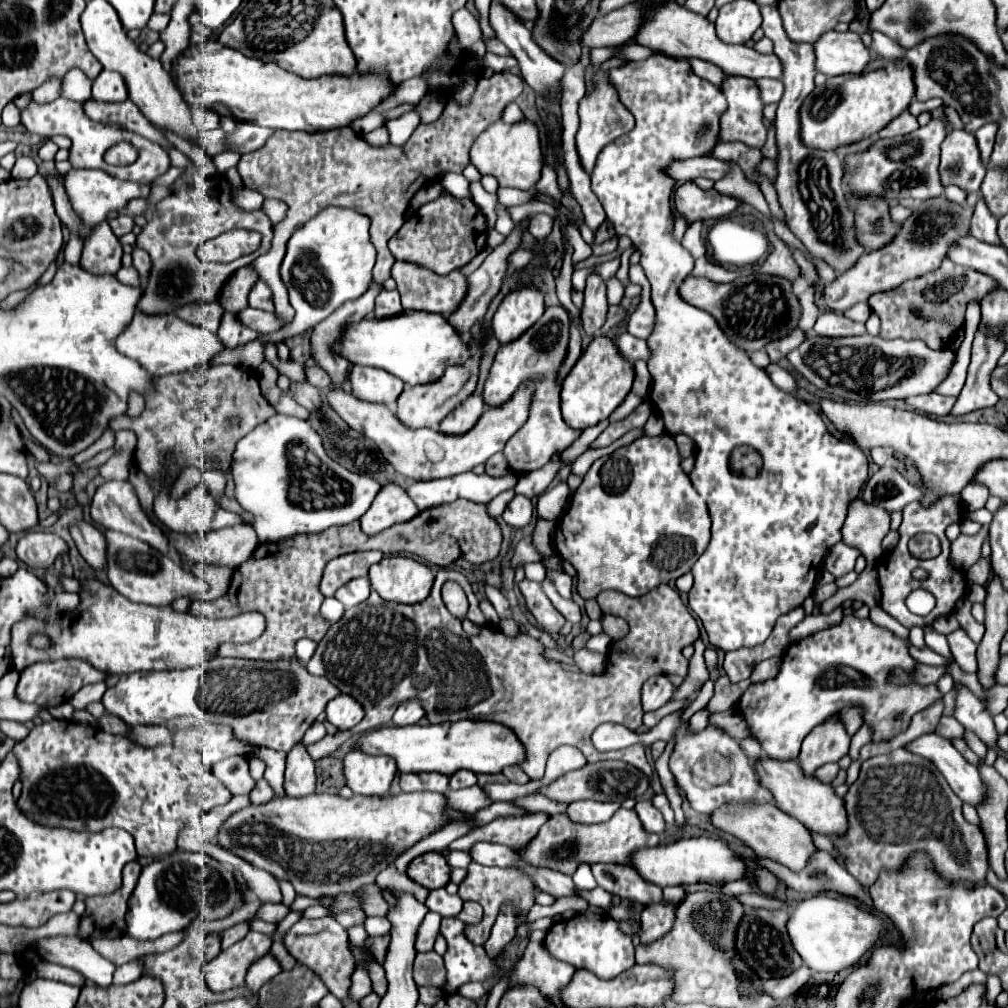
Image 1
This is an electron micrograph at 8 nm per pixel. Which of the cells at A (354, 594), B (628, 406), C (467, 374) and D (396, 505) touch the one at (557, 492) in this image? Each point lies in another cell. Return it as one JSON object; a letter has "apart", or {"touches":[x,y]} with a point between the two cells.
{"A":"apart","B":"apart","C":"apart","D":"apart"}

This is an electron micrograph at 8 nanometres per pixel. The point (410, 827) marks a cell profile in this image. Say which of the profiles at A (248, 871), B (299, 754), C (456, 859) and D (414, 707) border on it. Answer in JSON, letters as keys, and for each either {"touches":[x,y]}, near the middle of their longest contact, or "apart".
{"A":{"touches":[246,860]},"B":{"touches":[301,796]},"C":"apart","D":"apart"}

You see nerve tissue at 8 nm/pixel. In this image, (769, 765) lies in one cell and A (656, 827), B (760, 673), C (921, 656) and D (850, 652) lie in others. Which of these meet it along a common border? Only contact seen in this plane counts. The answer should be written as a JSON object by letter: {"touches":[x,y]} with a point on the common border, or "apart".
{"A":"apart","B":"apart","C":"apart","D":{"touches":[779,759]}}

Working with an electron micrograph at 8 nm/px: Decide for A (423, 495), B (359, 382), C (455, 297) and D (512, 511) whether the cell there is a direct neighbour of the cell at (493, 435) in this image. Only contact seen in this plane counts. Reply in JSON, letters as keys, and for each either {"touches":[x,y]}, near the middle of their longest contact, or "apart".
{"A":{"touches":[441,478]},"B":{"touches":[371,401]},"C":"apart","D":"apart"}

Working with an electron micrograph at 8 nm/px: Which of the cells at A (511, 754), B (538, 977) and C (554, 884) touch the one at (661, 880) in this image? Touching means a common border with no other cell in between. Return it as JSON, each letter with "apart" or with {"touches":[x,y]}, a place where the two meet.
{"A":"apart","B":"apart","C":"apart"}

